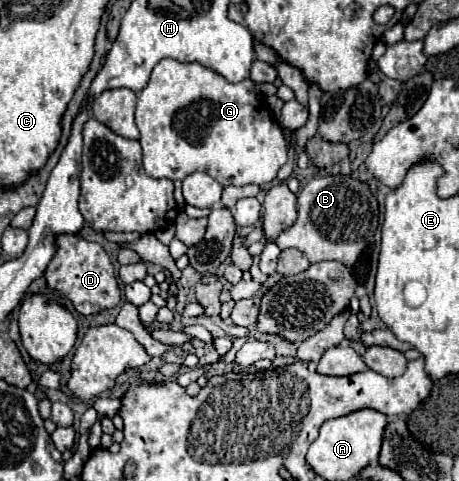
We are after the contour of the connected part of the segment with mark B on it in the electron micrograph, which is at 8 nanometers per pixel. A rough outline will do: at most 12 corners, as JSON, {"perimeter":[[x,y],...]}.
{"perimeter":[[348,175],[314,177],[278,247],[352,267],[378,201]]}

